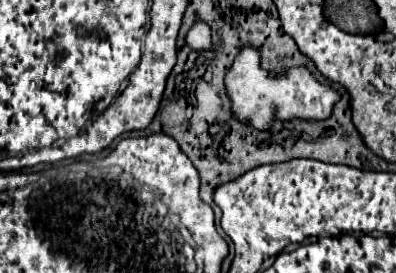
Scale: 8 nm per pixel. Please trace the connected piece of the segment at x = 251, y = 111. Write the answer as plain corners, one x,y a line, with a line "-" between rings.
244,48
238,54
234,66
226,74
226,88
238,120
250,122
258,130
266,130
274,118
328,118
334,102
340,98
332,88
320,84
306,68
292,68
284,78
272,78
260,68
260,54
254,48

